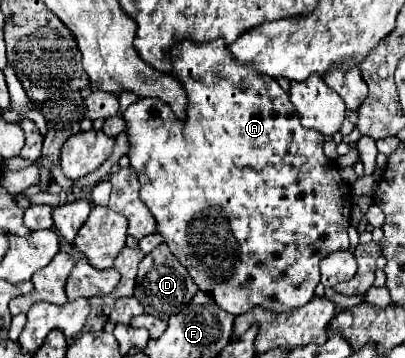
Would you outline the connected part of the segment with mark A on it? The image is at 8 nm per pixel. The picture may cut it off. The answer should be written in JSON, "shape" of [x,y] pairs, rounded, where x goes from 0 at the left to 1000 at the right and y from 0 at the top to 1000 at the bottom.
{"shape":[[[531,109],[521,120],[447,115],[427,131],[422,170],[427,170],[427,209],[462,249],[462,271],[467,271],[462,338],[442,338],[427,321],[427,310],[412,299],[412,288],[398,288],[393,277],[343,277],[304,316],[314,338],[314,383],[323,399],[314,439],[323,444],[323,466],[333,472],[348,511],[348,534],[343,534],[348,561],[368,578],[368,589],[378,595],[388,617],[388,645],[398,651],[402,673],[417,684],[422,707],[467,757],[486,802],[501,818],[521,824],[526,841],[541,858],[551,858],[560,874],[600,880],[635,852],[679,874],[748,858],[753,846],[773,835],[778,802],[788,796],[788,729],[822,701],[862,696],[857,634],[867,623],[862,612],[867,545],[862,545],[862,522],[842,500],[837,466],[822,450],[812,450],[798,427],[798,377],[788,377],[788,366],[753,360],[738,344],[738,321],[723,288],[714,282],[714,265],[694,249],[694,237],[679,221],[635,209],[615,182],[585,182],[570,148],[560,142],[560,126],[551,120],[551,109]]]}

